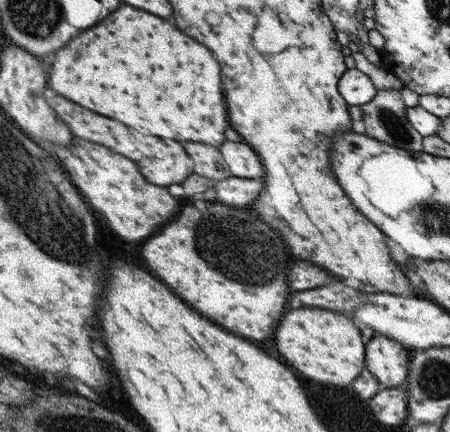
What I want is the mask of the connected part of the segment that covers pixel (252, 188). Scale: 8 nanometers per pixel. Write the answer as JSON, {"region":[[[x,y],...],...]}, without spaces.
{"region":[[[229,176],[221,182],[214,182],[215,200],[229,206],[245,206],[253,202],[263,187],[263,180],[249,178],[236,178]]]}

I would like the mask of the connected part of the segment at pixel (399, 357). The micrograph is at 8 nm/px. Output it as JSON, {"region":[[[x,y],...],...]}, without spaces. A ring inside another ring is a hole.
{"region":[[[373,336],[364,346],[365,368],[383,388],[404,387],[410,350],[386,336]]]}

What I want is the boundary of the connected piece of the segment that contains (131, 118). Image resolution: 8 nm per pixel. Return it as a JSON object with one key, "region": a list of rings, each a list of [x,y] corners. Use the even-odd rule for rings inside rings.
{"region":[[[127,4],[117,6],[117,10],[113,10],[107,18],[79,32],[65,46],[61,46],[61,50],[55,50],[51,68],[49,88],[59,96],[91,112],[119,120],[125,126],[133,126],[141,134],[153,134],[177,142],[205,142],[213,146],[223,142],[227,116],[223,94],[219,90],[221,76],[217,62],[205,46],[193,42],[189,36],[181,34],[177,28],[153,14],[135,10]]]}

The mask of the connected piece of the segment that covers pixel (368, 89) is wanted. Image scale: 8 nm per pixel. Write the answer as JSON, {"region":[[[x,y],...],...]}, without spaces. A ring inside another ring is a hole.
{"region":[[[356,69],[345,70],[337,81],[336,87],[347,106],[359,107],[367,104],[376,91],[371,80]]]}

